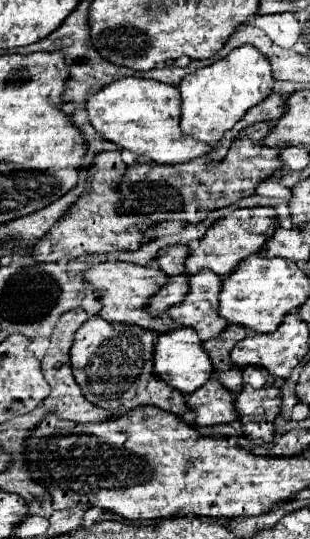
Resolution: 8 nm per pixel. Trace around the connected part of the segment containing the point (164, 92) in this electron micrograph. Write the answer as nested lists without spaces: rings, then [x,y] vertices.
[[[127,77],[101,87],[87,97],[85,111],[89,123],[101,137],[115,143],[119,149],[145,155],[153,163],[187,163],[211,151],[207,143],[195,141],[179,131],[181,95],[173,85],[155,79]]]

